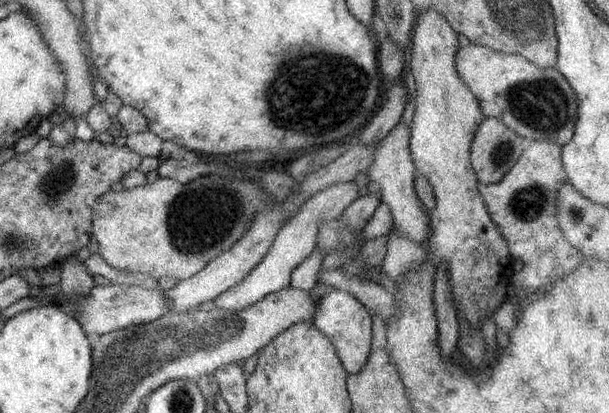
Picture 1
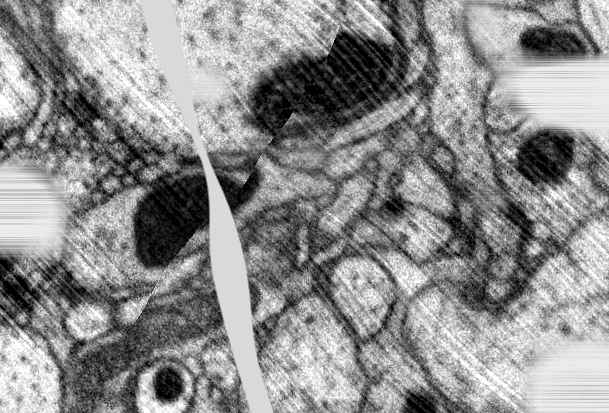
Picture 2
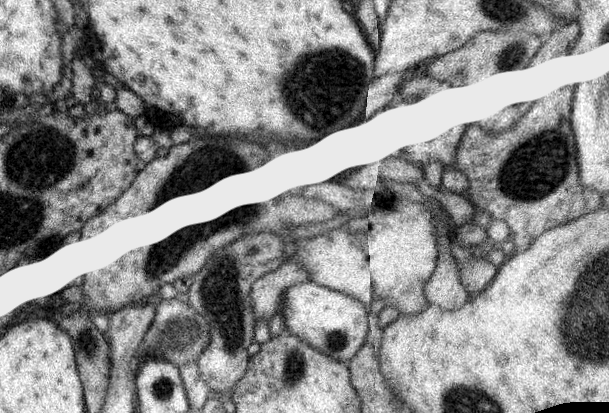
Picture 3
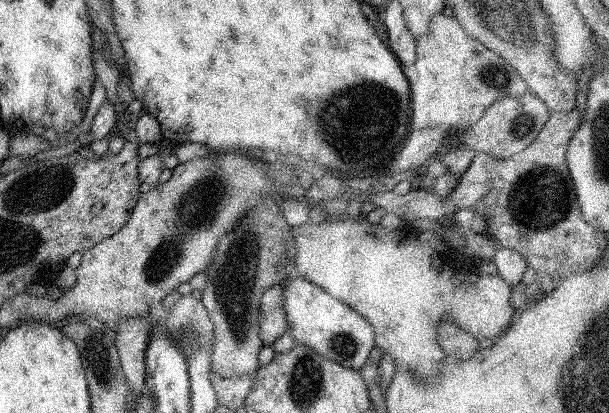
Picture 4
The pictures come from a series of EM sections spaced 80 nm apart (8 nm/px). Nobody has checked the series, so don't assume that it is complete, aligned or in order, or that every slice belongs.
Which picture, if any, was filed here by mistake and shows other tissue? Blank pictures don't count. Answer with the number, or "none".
none

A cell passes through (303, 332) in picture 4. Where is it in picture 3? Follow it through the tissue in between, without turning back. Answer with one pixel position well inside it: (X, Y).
(333, 321)

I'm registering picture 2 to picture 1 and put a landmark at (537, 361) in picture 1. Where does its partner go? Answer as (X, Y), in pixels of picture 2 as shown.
(555, 305)

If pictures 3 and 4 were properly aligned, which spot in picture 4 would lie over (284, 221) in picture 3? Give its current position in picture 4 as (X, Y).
(288, 213)

